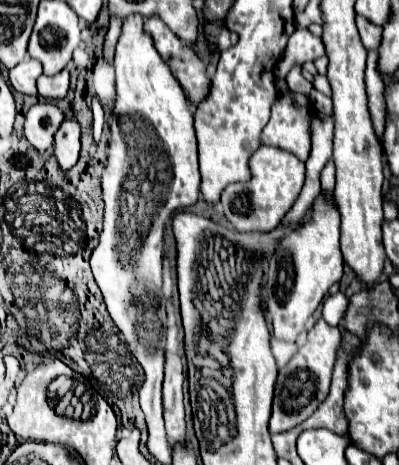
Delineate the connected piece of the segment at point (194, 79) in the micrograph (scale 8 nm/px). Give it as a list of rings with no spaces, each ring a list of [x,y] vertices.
[[[158,16],[146,18],[144,28],[152,36],[154,48],[170,66],[188,100],[198,106],[210,92],[208,62],[204,62],[190,46],[186,46]]]

